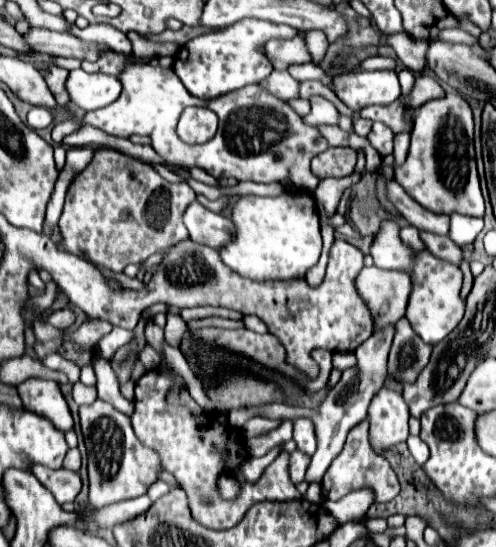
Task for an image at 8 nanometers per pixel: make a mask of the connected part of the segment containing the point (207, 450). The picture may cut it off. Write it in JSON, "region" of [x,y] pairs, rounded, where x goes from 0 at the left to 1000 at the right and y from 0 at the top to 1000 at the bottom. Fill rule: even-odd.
{"region":[[[319,673],[298,676],[278,698],[274,698],[274,728],[270,728],[270,757],[266,757],[266,779],[278,797],[278,804],[306,819],[323,834],[323,848],[335,863],[343,863],[359,888],[379,907],[379,925],[387,932],[387,947],[403,954],[415,965],[431,969],[456,969],[476,962],[504,925],[532,918],[532,914],[601,914],[609,903],[597,896],[581,870],[581,841],[585,826],[565,826],[560,837],[532,859],[520,881],[496,881],[488,870],[488,859],[480,856],[492,848],[504,830],[496,815],[488,812],[484,786],[468,782],[460,775],[460,757],[444,753],[423,761],[419,775],[403,775],[403,768],[367,739],[343,739],[339,717],[351,706],[351,691],[367,691],[355,684],[323,680]],[[448,867],[460,867],[480,878],[484,899],[472,914],[444,910],[444,896],[435,878]]]}

